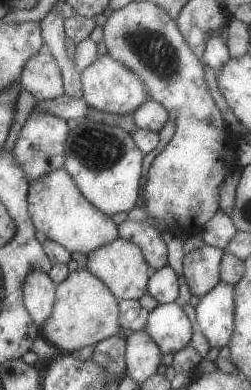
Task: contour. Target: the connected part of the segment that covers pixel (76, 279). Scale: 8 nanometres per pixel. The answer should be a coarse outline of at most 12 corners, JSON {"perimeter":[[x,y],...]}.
{"perimeter":[[87,268],[56,287],[40,336],[71,353],[116,335],[119,300]]}

